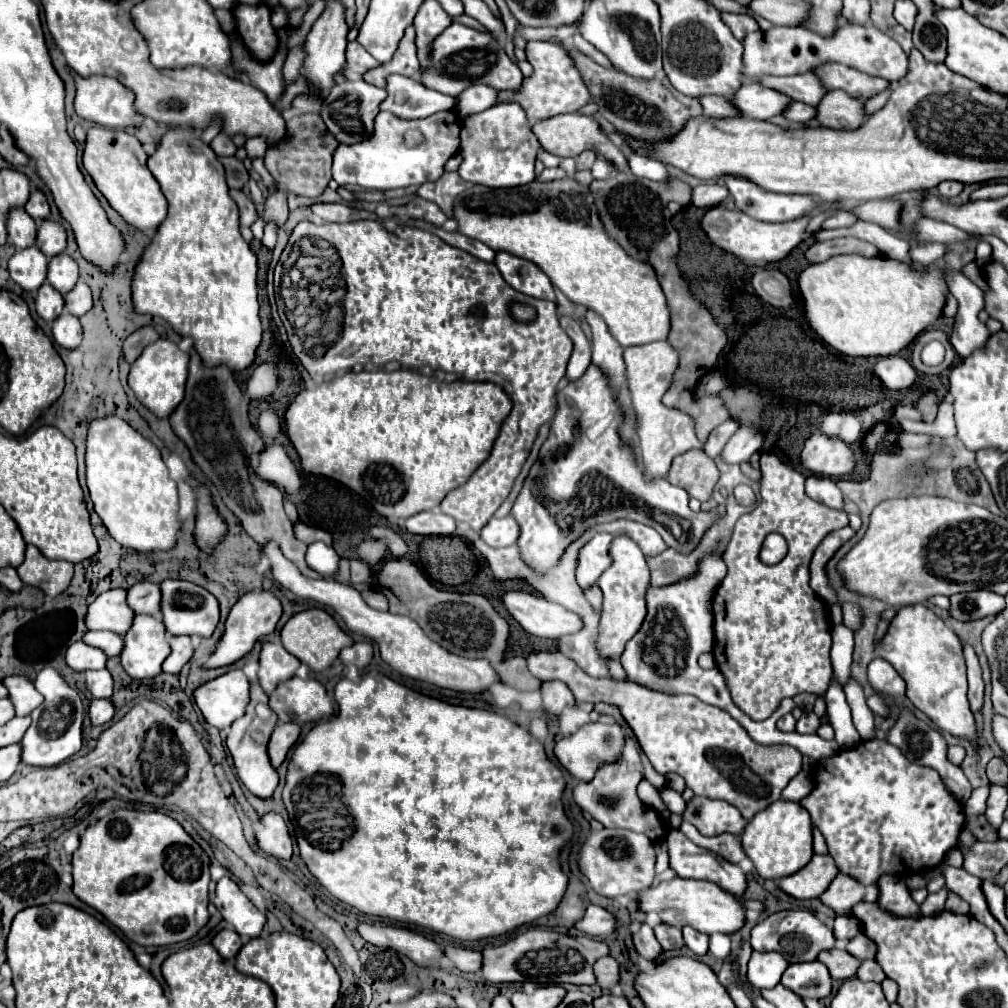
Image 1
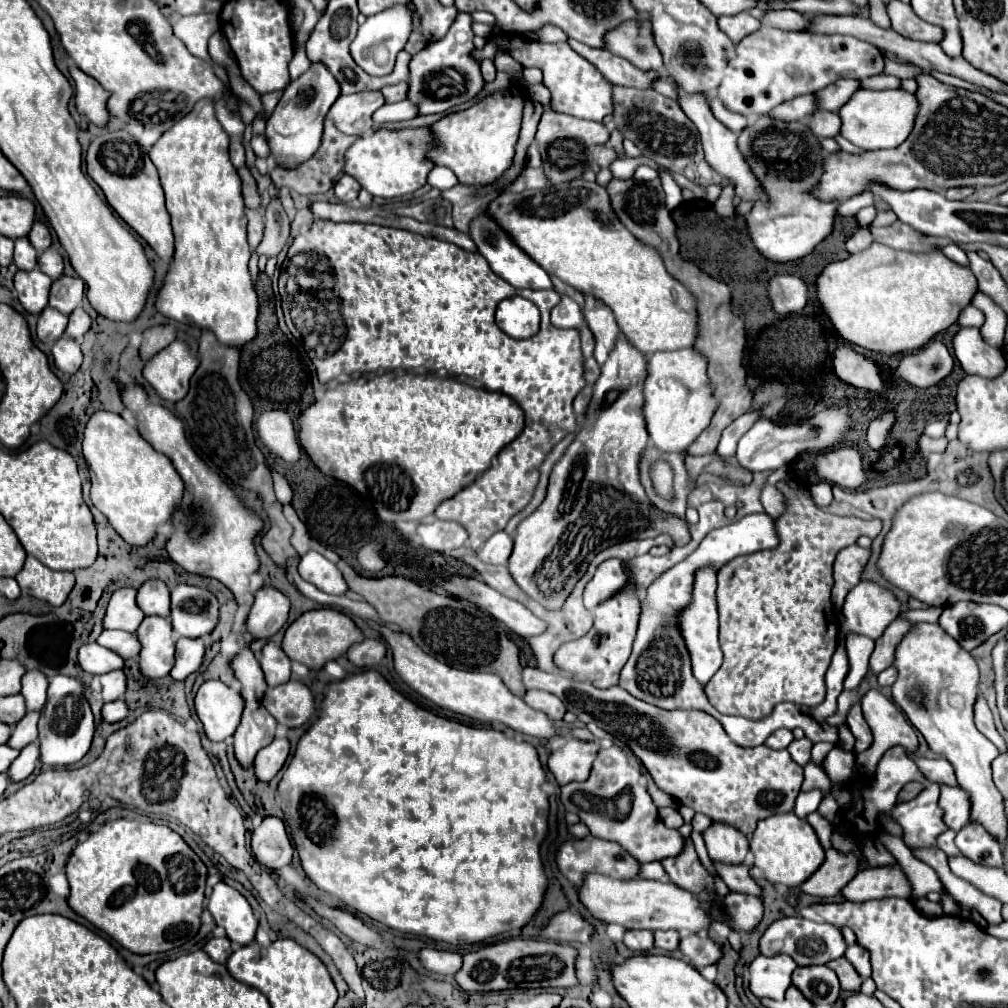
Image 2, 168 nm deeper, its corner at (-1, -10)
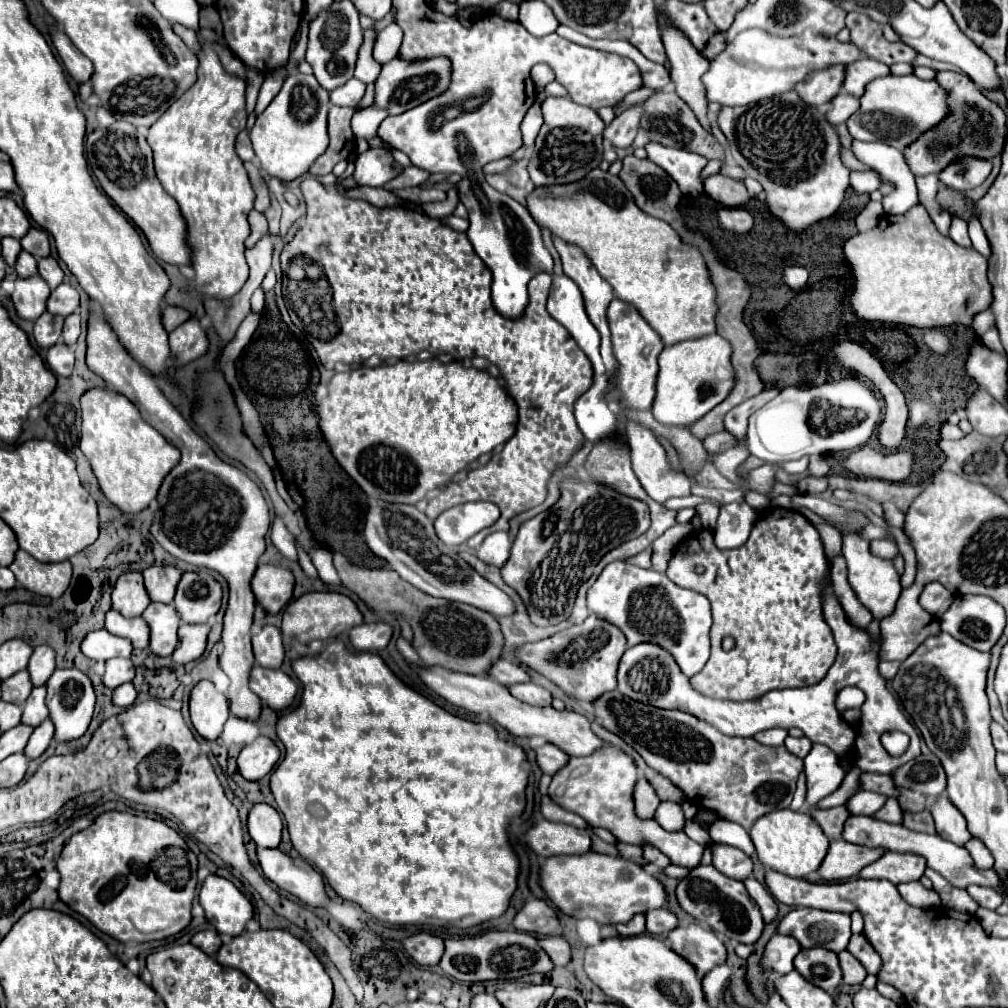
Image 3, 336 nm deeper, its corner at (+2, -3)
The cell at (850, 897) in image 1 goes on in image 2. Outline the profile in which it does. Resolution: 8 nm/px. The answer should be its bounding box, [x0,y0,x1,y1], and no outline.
[841,864,911,902]

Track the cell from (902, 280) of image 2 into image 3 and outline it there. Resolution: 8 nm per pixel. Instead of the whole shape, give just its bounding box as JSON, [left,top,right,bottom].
[844,205,992,327]

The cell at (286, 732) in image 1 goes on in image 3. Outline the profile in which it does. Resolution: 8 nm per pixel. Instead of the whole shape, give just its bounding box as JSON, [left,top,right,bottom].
[238,735,280,781]

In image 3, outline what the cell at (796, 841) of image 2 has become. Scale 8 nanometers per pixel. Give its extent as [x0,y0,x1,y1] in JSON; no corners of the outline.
[750,809,830,879]

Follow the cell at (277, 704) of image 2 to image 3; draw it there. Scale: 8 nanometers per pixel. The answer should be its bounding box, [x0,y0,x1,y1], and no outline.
[250,665,298,711]

